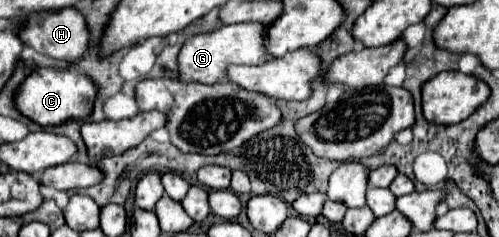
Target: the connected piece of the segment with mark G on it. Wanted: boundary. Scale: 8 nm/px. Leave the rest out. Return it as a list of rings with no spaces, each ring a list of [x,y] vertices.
[[[240,22],[240,24],[228,24],[208,34],[192,36],[184,42],[178,64],[180,64],[180,76],[184,82],[202,82],[202,84],[216,84],[226,78],[228,66],[232,64],[262,64],[268,60],[266,54],[266,30],[268,24],[262,22]]]

